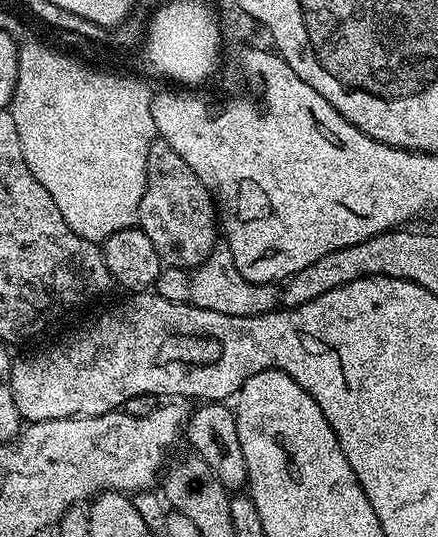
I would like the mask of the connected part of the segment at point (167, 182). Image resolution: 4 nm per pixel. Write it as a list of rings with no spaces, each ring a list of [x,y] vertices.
[[[162,140],[152,142],[149,148],[147,183],[141,196],[137,226],[153,240],[153,248],[157,248],[160,259],[173,266],[201,265],[217,242],[217,207],[211,191],[201,184],[197,172]]]

